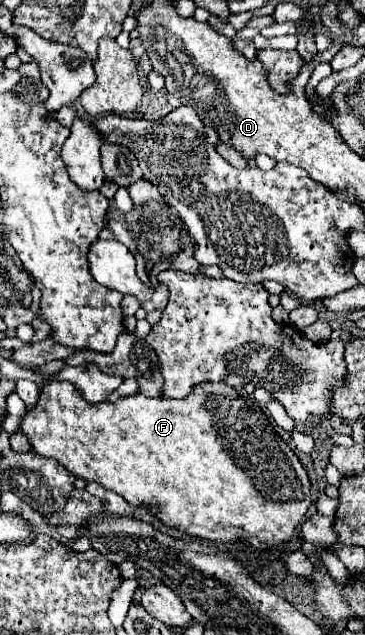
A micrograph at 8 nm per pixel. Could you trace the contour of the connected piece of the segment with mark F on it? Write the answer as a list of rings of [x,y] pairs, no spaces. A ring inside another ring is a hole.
[[[46,380],[44,386],[40,388],[38,394],[38,402],[26,410],[26,414],[20,418],[20,428],[18,428],[30,442],[32,452],[42,454],[42,458],[54,458],[58,460],[58,464],[62,464],[66,470],[70,470],[74,476],[80,476],[84,480],[94,480],[100,482],[102,486],[106,486],[108,490],[114,490],[116,494],[120,494],[130,506],[142,506],[148,504],[152,512],[156,512],[156,516],[172,526],[172,528],[180,528],[184,532],[188,532],[190,536],[200,536],[206,538],[210,542],[234,542],[234,540],[244,540],[254,548],[272,548],[276,544],[282,544],[286,540],[292,538],[296,524],[302,520],[302,516],[306,514],[306,510],[312,504],[310,498],[310,480],[308,474],[304,470],[304,466],[300,464],[300,460],[296,458],[296,454],[288,448],[288,444],[278,436],[278,432],[274,430],[272,420],[268,420],[268,416],[256,406],[254,400],[250,400],[240,388],[232,388],[226,386],[224,382],[202,382],[202,386],[194,386],[194,390],[182,398],[182,400],[170,400],[170,398],[150,398],[150,396],[142,396],[140,392],[132,394],[132,396],[124,396],[118,398],[114,402],[104,400],[98,404],[90,404],[80,396],[80,390],[66,382],[66,380]]]

